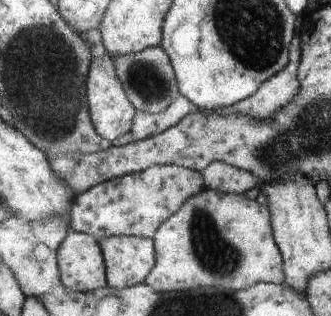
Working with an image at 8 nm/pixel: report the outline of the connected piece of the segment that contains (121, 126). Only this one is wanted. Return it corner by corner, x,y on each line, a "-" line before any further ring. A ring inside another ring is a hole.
96,29
81,35
90,43
92,53
91,70
87,80
87,99
91,119
95,129
105,139
116,144
121,137
131,132
138,111
124,90
123,82
117,74
115,60
104,44
102,33

